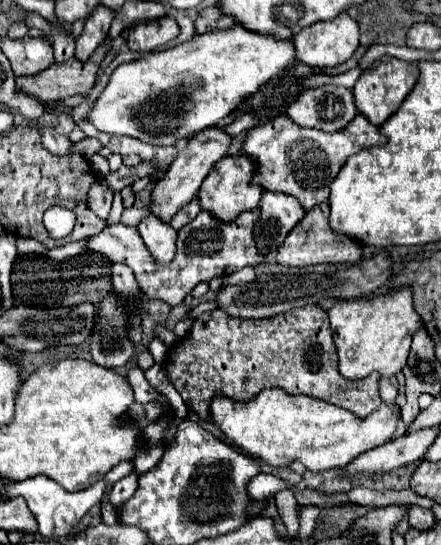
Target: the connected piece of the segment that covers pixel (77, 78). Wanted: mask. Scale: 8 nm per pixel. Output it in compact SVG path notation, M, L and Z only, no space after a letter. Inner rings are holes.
M106 38L86 62L80 62L76 56L72 56L72 58L68 58L68 60L62 62L62 64L50 64L50 68L42 70L42 72L38 72L38 74L34 74L34 76L20 76L20 78L16 78L16 88L22 90L22 92L26 92L26 94L34 94L36 98L42 100L42 104L58 102L58 100L62 100L62 98L76 96L76 94L88 96L90 90L92 90L94 84L96 84L98 70L102 68L102 62L104 62L104 58L106 58L110 46L112 46L112 40Z

